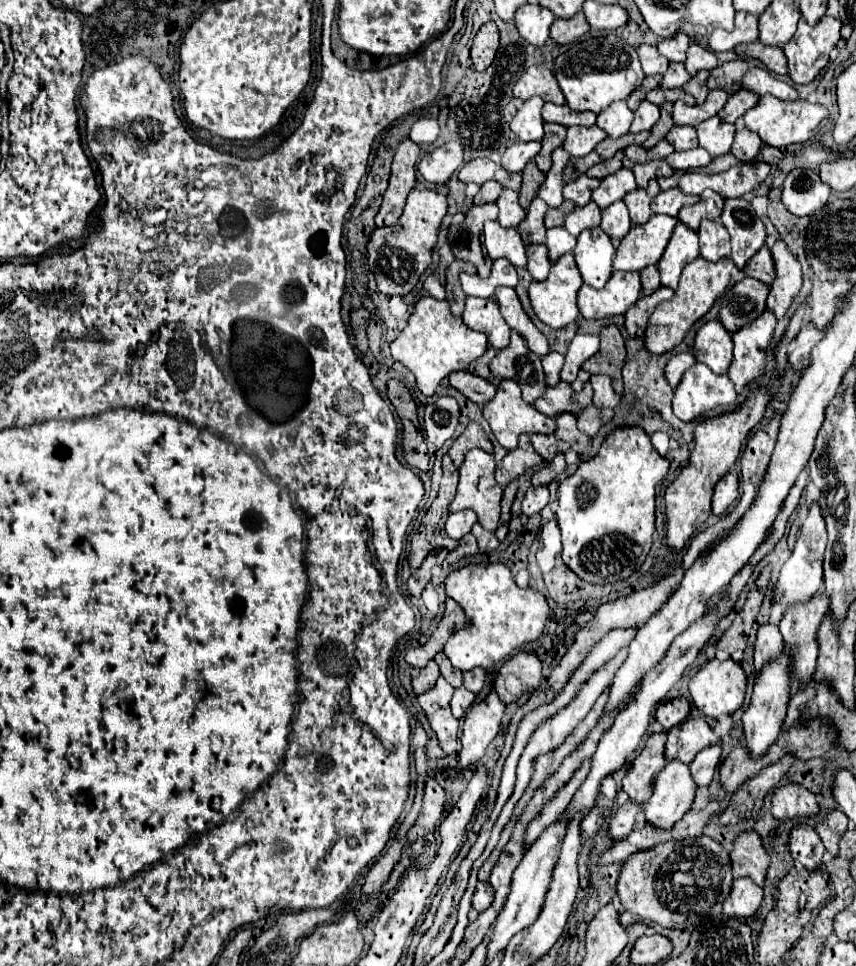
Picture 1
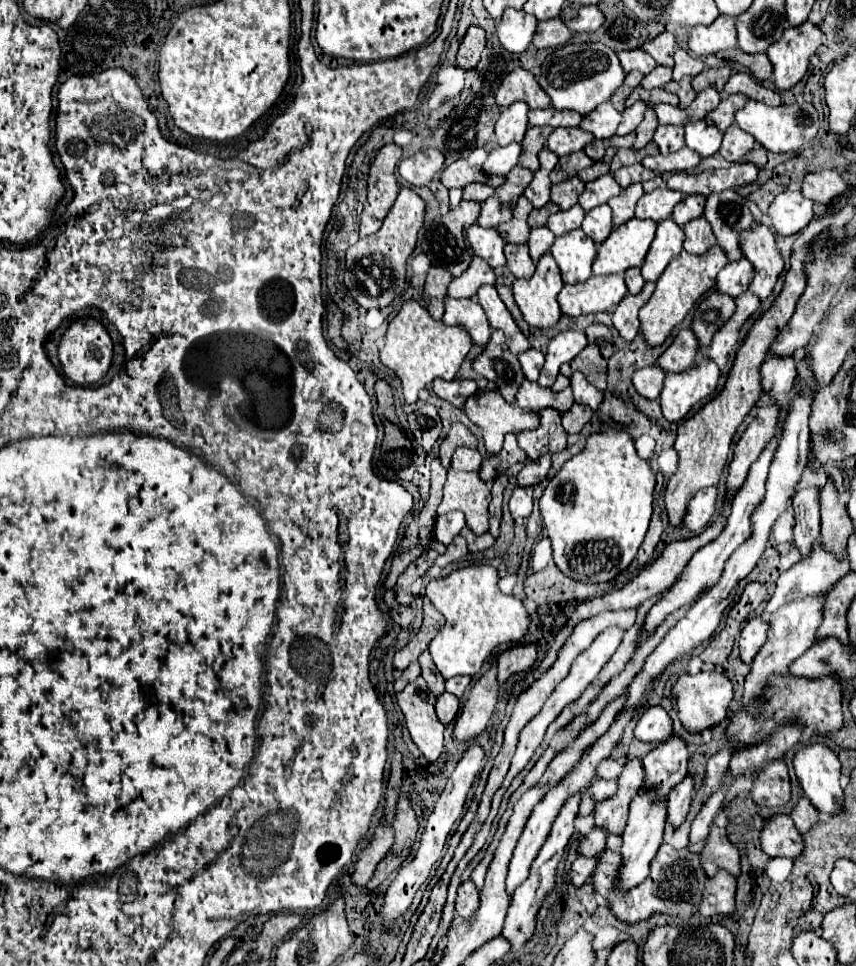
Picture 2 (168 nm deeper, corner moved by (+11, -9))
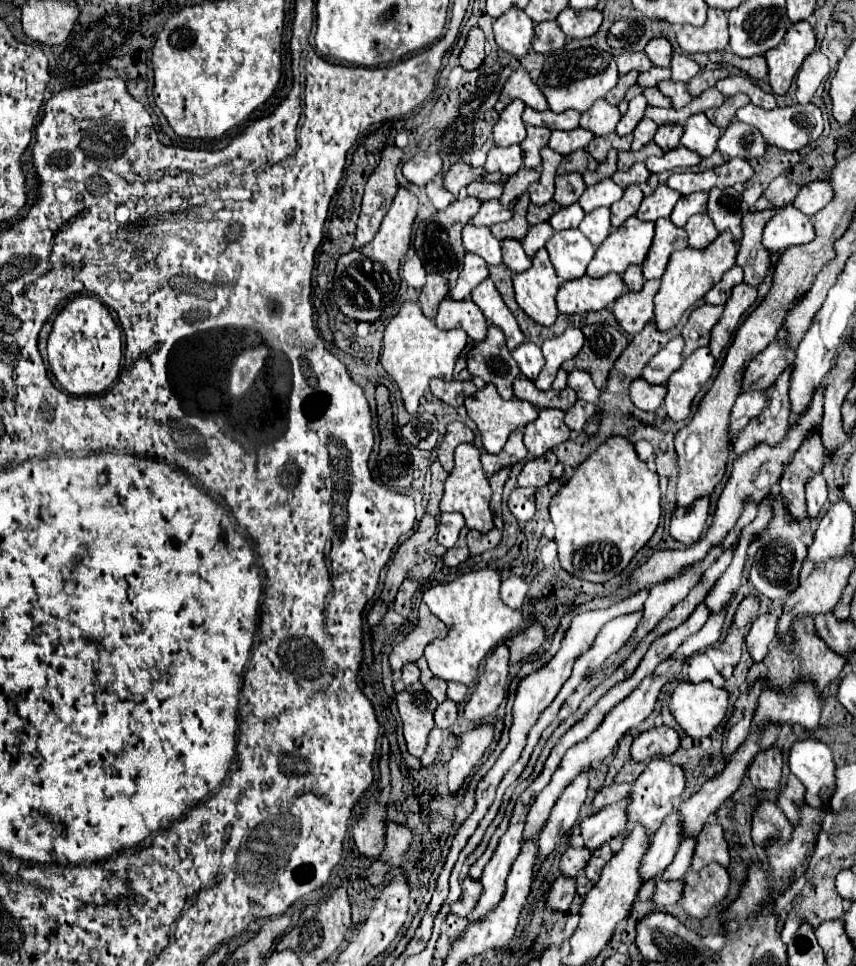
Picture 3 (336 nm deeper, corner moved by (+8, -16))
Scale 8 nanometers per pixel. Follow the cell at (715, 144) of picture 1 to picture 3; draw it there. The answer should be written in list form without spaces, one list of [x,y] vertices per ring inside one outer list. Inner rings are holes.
[[[699,112],[687,120],[681,144],[705,158],[705,156],[711,156],[713,150],[717,148],[719,136],[721,136],[721,130],[715,124],[711,124],[705,114]]]

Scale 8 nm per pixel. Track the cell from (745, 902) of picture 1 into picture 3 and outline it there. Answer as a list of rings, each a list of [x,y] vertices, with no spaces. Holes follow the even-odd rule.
[[[707,864],[699,872],[689,870],[683,882],[685,888],[681,894],[681,906],[693,918],[707,916],[729,890],[729,874],[725,868],[721,868],[721,864]]]

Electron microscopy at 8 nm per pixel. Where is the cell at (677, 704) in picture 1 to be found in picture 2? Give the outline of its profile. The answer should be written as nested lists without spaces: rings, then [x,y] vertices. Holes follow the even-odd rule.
[[[660,705],[648,707],[640,717],[634,729],[634,735],[638,741],[644,741],[644,743],[668,741],[672,737],[672,719]]]

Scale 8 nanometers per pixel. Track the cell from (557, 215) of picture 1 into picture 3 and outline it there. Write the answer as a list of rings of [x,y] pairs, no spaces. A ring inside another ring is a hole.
[[[547,202],[543,206],[537,206],[537,204],[531,204],[529,206],[529,214],[527,214],[527,222],[533,226],[533,224],[539,224],[539,222],[545,222],[551,218],[553,212],[559,210],[559,204],[557,202]]]

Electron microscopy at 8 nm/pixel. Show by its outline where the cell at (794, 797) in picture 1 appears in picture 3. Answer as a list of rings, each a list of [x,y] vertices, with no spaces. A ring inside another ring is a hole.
[[[771,746],[763,752],[759,752],[751,766],[749,766],[749,776],[751,776],[751,782],[755,788],[763,788],[763,790],[775,790],[779,788],[779,782],[781,782],[781,764],[783,764],[783,758],[781,758],[781,752]]]

